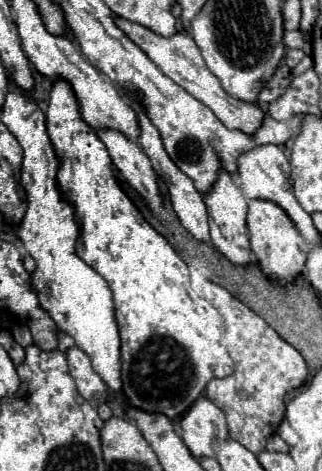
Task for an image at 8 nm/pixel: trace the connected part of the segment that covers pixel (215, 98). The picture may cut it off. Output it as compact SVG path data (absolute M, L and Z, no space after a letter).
M117 18L117 26L159 66L159 70L169 76L175 84L179 84L181 88L185 88L191 96L195 96L197 100L201 100L203 104L207 104L213 114L227 126L227 128L237 128L237 130L243 130L247 134L253 134L259 126L261 126L261 120L263 120L263 110L259 104L249 104L249 102L241 102L241 100L235 100L231 98L219 84L219 80L215 78L215 74L205 66L205 60L195 44L195 40L189 36L189 34L183 34L183 32L177 32L175 36L159 36L155 34L153 30L141 26L141 24L135 24L135 22L129 22L125 18Z

